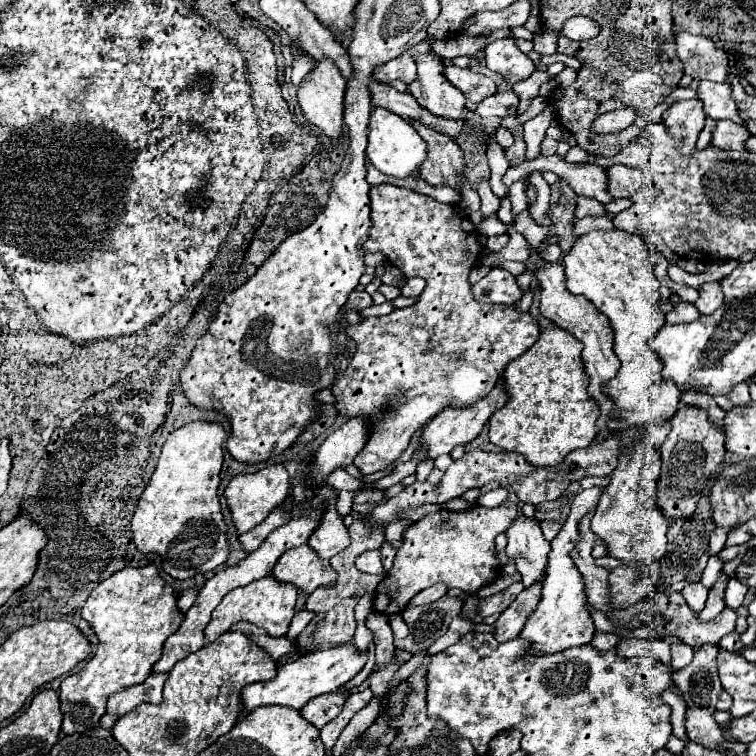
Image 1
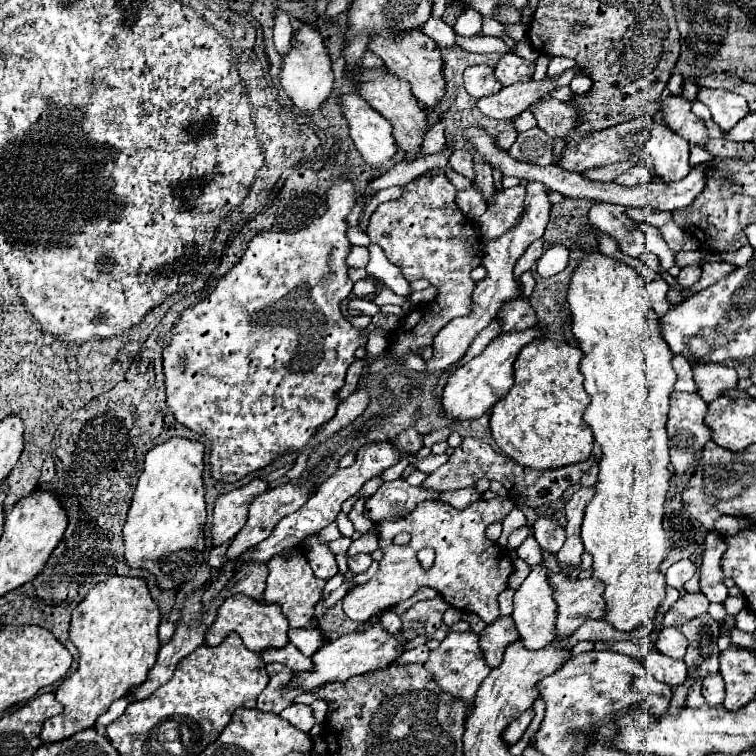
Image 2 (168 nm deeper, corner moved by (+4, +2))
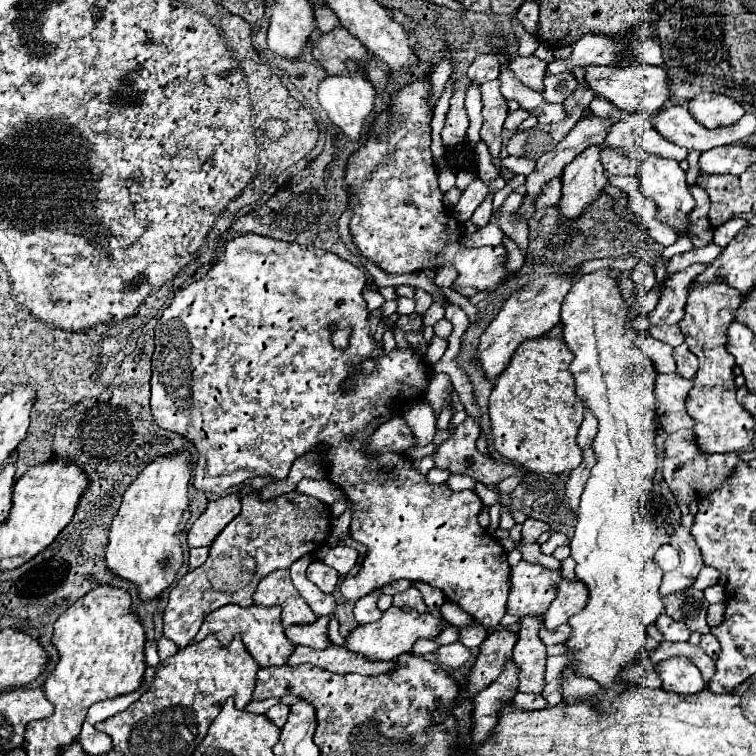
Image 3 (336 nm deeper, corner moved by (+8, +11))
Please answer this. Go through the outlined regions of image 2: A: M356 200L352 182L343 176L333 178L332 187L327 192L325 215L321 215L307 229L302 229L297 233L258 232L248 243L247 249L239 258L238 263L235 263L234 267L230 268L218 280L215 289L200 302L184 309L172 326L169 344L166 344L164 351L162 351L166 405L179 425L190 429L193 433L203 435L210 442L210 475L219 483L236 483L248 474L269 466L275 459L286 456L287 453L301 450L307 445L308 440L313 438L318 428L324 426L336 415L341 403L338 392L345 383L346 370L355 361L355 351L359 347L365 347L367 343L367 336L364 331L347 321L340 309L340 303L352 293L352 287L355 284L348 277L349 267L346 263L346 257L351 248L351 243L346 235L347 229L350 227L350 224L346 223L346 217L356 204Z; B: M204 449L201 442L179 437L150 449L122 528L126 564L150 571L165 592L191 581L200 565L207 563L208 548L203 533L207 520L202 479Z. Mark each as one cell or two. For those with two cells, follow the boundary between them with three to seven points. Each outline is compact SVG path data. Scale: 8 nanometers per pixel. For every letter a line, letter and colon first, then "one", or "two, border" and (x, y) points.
A: one
B: one

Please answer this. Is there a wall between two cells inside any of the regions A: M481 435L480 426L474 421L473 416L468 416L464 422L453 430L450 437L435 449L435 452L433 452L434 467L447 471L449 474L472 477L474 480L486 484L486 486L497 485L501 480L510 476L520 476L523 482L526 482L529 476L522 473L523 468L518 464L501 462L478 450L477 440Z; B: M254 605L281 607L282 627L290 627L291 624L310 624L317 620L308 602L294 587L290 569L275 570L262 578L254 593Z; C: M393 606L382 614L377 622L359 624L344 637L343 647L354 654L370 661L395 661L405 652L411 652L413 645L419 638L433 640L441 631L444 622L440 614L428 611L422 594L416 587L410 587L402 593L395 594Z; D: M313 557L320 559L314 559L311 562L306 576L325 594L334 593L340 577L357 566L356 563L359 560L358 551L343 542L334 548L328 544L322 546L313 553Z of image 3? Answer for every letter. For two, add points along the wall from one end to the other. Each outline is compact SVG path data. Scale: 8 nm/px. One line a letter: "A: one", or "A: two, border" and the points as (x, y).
A: one
B: one
C: two, border (393, 606), (409, 607), (420, 612), (427, 611)
D: two, border (318, 559), (331, 566), (340, 576)

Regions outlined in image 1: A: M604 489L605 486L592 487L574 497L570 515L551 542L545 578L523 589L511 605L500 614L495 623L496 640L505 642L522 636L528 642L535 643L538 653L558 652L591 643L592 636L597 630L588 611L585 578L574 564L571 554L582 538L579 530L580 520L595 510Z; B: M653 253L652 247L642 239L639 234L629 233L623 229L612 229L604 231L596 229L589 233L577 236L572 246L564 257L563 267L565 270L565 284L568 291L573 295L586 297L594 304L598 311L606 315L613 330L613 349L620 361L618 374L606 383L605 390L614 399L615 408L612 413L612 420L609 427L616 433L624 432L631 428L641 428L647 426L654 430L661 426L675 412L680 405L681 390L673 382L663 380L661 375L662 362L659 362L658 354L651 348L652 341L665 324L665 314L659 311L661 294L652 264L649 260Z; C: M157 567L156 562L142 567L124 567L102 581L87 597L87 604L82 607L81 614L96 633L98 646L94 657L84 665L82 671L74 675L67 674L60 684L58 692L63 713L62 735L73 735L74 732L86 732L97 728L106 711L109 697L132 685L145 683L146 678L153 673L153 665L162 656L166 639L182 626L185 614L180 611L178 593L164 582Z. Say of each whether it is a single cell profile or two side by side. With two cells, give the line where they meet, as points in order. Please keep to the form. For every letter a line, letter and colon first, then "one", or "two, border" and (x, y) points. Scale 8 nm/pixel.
A: two, border (543, 579), (541, 596), (519, 631), (519, 635)
B: one
C: one

